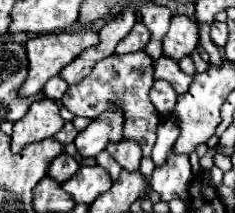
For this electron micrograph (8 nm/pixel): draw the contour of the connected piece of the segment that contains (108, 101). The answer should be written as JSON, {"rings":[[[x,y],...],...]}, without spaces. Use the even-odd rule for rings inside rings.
{"rings":[[[142,49],[128,55],[110,55],[104,61],[98,61],[96,67],[80,83],[70,85],[62,95],[62,103],[80,117],[96,119],[100,113],[120,107],[124,111],[124,139],[134,139],[140,143],[144,155],[150,155],[156,141],[156,127],[160,115],[148,99],[148,91],[154,83],[152,77],[154,59]]]}

